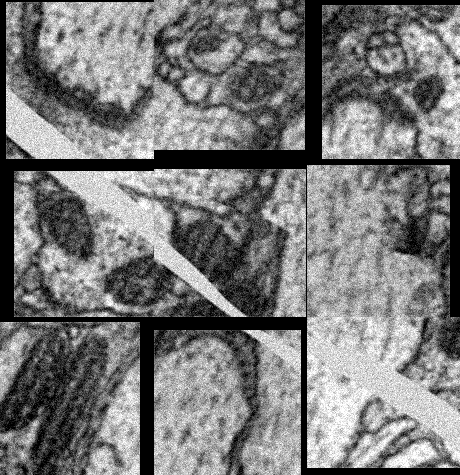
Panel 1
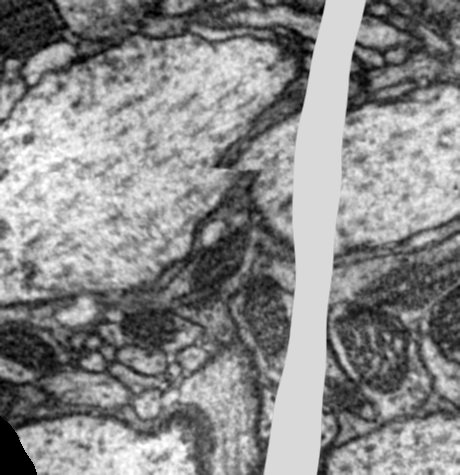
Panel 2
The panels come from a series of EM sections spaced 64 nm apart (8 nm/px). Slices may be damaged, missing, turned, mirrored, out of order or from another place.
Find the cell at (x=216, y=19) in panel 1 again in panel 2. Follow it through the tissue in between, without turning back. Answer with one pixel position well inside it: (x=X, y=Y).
(x=140, y=384)

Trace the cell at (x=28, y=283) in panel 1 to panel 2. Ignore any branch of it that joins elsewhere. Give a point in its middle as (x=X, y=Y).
(x=436, y=403)

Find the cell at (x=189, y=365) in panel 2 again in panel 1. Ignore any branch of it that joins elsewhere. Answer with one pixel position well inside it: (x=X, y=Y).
(x=196, y=86)

